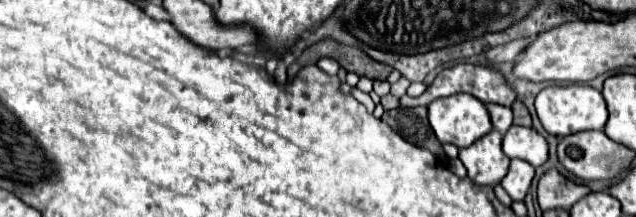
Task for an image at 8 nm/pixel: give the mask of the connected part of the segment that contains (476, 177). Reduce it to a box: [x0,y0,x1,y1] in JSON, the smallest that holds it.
[460,130,510,188]

